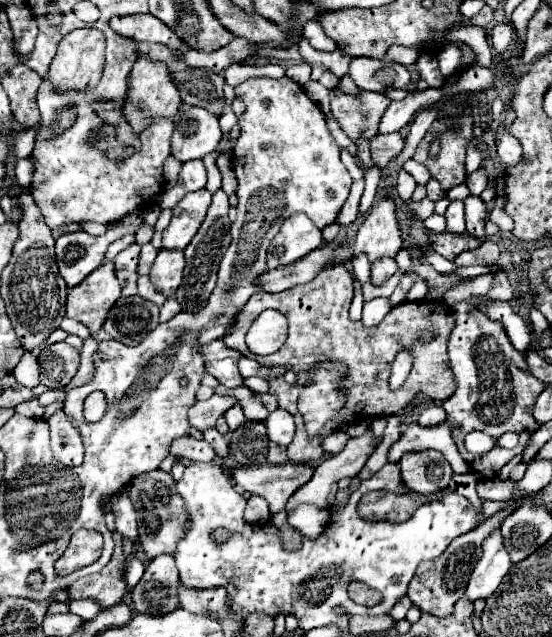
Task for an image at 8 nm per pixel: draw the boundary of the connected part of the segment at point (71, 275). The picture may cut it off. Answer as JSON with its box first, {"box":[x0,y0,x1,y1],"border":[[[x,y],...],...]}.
{"box":[57,212,143,288],"border":[[[133,212],[129,216],[125,216],[121,222],[117,222],[115,226],[107,226],[107,232],[103,236],[91,236],[87,232],[71,232],[71,234],[63,234],[59,240],[57,240],[57,264],[59,264],[59,274],[63,276],[63,280],[67,282],[69,288],[77,286],[79,282],[83,282],[103,260],[105,256],[105,250],[111,242],[115,242],[117,238],[121,238],[123,234],[129,234],[129,232],[137,232],[137,228],[141,226],[143,222],[143,216],[141,212]]]}

